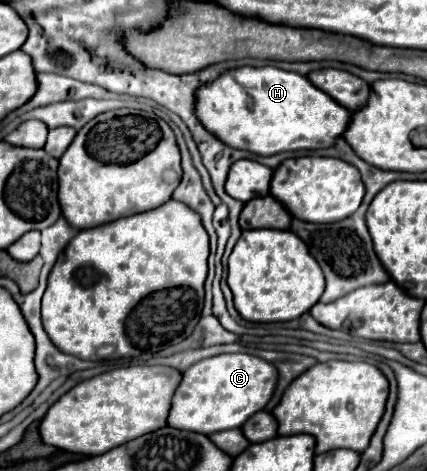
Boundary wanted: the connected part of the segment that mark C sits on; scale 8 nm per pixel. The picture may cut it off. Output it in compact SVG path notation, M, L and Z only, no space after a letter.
M218 354L192 364L178 384L172 406L168 412L168 426L200 432L210 436L212 432L240 428L252 414L260 412L274 394L278 370L274 364L250 356L250 354Z

